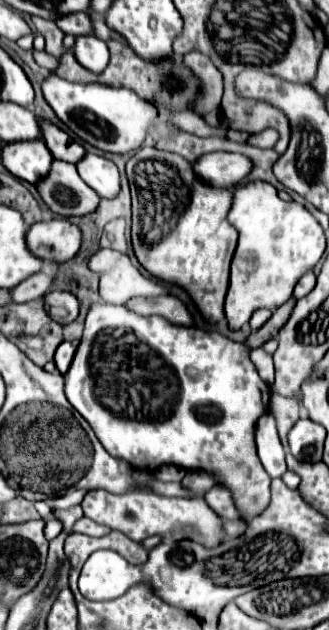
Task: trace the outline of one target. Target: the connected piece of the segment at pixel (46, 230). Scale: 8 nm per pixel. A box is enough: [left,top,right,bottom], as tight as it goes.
[27,218,81,262]

